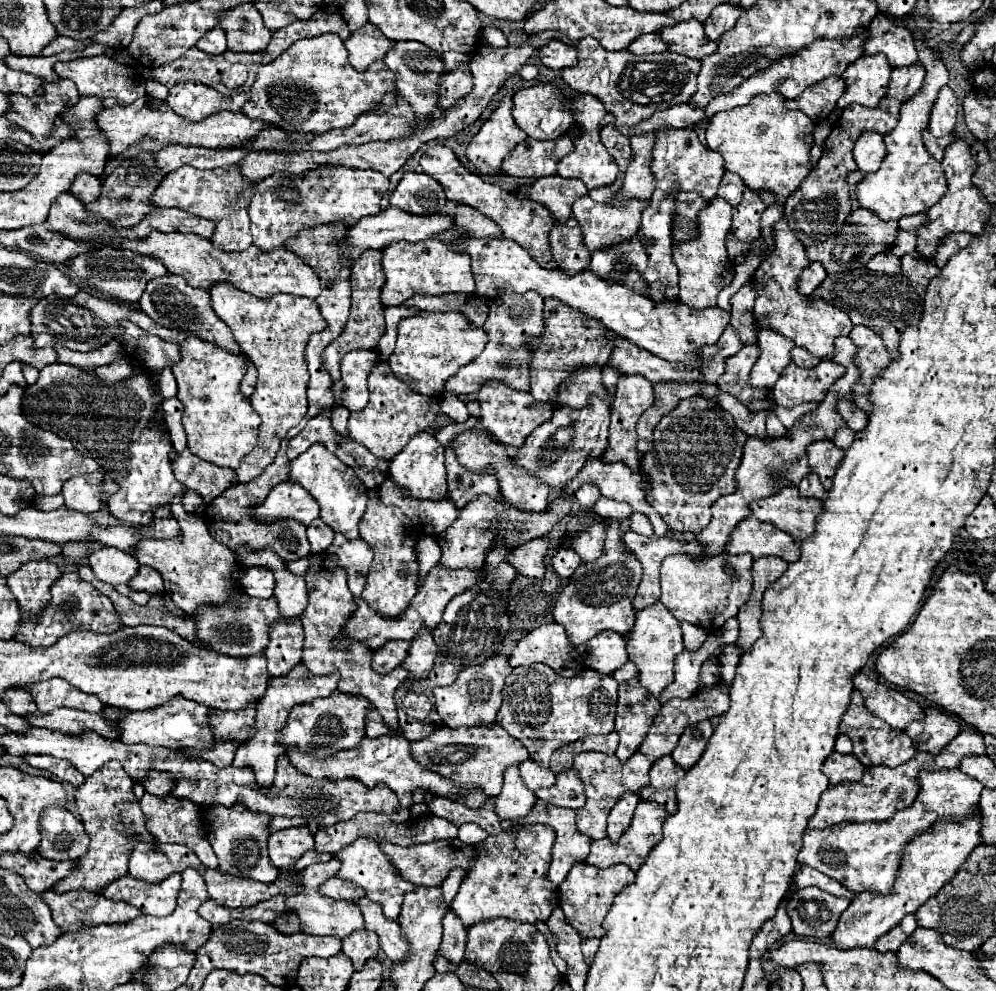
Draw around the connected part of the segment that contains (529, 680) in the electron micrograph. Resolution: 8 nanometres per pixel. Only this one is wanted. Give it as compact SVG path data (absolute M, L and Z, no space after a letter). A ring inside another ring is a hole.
M546 665L536 667L516 667L512 675L506 679L504 689L504 703L498 711L496 723L504 727L512 737L516 737L526 751L530 753L530 759L538 761L542 767L550 765L550 755L570 745L572 741L584 739L586 735L608 735L614 731L614 717L616 717L616 701L618 701L618 683L612 675L602 675L592 669L584 669L572 679L560 677Z

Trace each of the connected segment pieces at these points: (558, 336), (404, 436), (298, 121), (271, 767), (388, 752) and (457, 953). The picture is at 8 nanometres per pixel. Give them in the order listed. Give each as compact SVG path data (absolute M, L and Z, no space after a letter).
M546 299L544 301L544 321L546 333L530 345L530 393L538 401L550 401L554 397L554 389L558 389L558 381L566 381L566 373L574 369L574 365L608 365L610 353L614 351L614 341L608 339L606 327L592 317L584 317L576 309L562 305L562 301Z
M378 361L378 365L370 369L368 391L370 391L370 401L360 413L350 415L348 431L350 431L350 439L364 445L366 449L370 449L370 453L374 453L380 459L386 461L394 459L394 455L398 455L400 449L406 447L406 443L416 433L430 431L440 417L438 399L414 393L410 387L398 381L398 377L392 373L386 361Z
M334 33L296 41L276 61L258 69L250 89L250 101L242 113L286 129L288 133L326 133L354 125L356 117L382 103L388 91L396 91L394 73L384 61L374 61L366 71L356 71L348 63L342 39Z
M300 663L296 665L286 677L272 677L266 689L266 695L256 705L256 733L250 741L238 747L238 753L234 757L236 767L250 767L254 771L254 777L260 787L268 787L274 781L276 773L276 761L280 755L286 753L286 747L282 741L278 741L280 729L286 725L286 719L290 715L290 709L294 705L300 705L304 701L312 701L316 697L330 697L336 691L338 685L338 673L328 677L314 677L308 673L308 669Z
M384 735L378 739L362 739L362 743L358 743L354 749L346 749L346 751L338 751L336 755L328 757L328 759L318 759L312 753L304 753L294 749L288 749L286 757L290 759L290 763L304 775L316 777L316 779L358 779L362 781L362 785L366 785L368 789L378 785L378 783L386 783L396 795L400 805L410 807L412 801L412 791L414 789L432 789L432 797L448 797L454 799L454 785L440 777L438 773L432 773L424 767L420 767L412 757L410 757L410 741L406 741L404 737L398 735Z
M452 911L446 913L446 917L442 919L442 925L444 925L444 935L442 935L438 955L446 957L450 963L458 965L458 961L464 959L466 927L462 925L462 921L458 921L458 917L454 917Z

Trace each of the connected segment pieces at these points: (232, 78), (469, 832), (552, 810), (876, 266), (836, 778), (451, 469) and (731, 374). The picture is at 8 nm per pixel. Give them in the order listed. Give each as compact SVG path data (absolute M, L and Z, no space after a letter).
M237 63L229 68L226 68L222 73L222 83L228 87L228 89L234 89L234 87L240 87L244 85L248 79L248 69L246 65Z
M466 823L462 825L462 841L468 845L480 845L484 839L488 837L488 833L484 829L480 829L474 823Z
M538 799L534 803L534 809L530 809L528 817L520 817L516 821L518 821L516 825L544 823L556 831L552 863L548 869L548 879L554 885L560 885L566 879L572 865L582 863L584 857L590 853L592 839L576 829L576 811L574 809L562 809L562 807L556 807L556 805L550 805Z
M878 253L870 259L870 263L866 265L872 271L880 271L880 273L888 273L894 275L900 269L900 259L894 253Z
M836 751L822 765L822 773L828 777L830 787L838 785L840 781L858 781L864 771L866 767L862 767L854 755L840 755Z
M446 449L446 473L448 473L448 495L456 507L462 509L474 497L486 493L490 497L502 497L498 481L490 473L472 473L458 465L452 449Z
M744 345L734 357L726 359L726 371L724 375L716 381L716 385L724 391L730 393L732 397L738 397L742 405L746 405L752 413L760 411L772 411L774 399L772 401L762 401L770 391L768 389L754 389L750 385L750 369L754 367L754 361L758 359L758 345Z

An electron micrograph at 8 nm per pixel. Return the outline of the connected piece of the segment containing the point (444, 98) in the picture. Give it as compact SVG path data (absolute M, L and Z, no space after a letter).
M452 71L444 73L438 81L438 93L440 93L440 109L450 109L458 99L466 97L472 89L472 75L468 71Z

